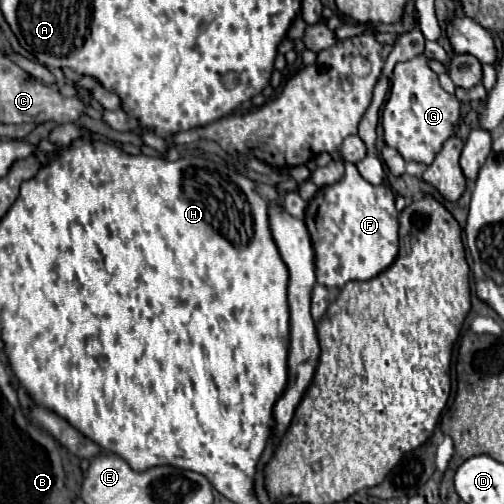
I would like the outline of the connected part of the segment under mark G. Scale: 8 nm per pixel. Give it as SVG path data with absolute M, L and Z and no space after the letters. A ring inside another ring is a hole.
M425 55L395 65L391 77L391 93L383 107L381 125L385 143L397 149L405 161L421 161L425 165L431 165L443 143L453 135L459 113L461 103L453 95L443 91L437 75L429 69Z

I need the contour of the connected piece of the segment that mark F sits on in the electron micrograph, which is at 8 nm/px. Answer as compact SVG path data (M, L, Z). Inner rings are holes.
M345 163L345 175L339 183L323 187L309 201L305 213L305 225L311 235L315 251L315 273L317 283L329 289L341 289L349 281L369 281L387 269L399 251L399 213L395 209L395 195L385 185L371 185L365 181L353 163Z

